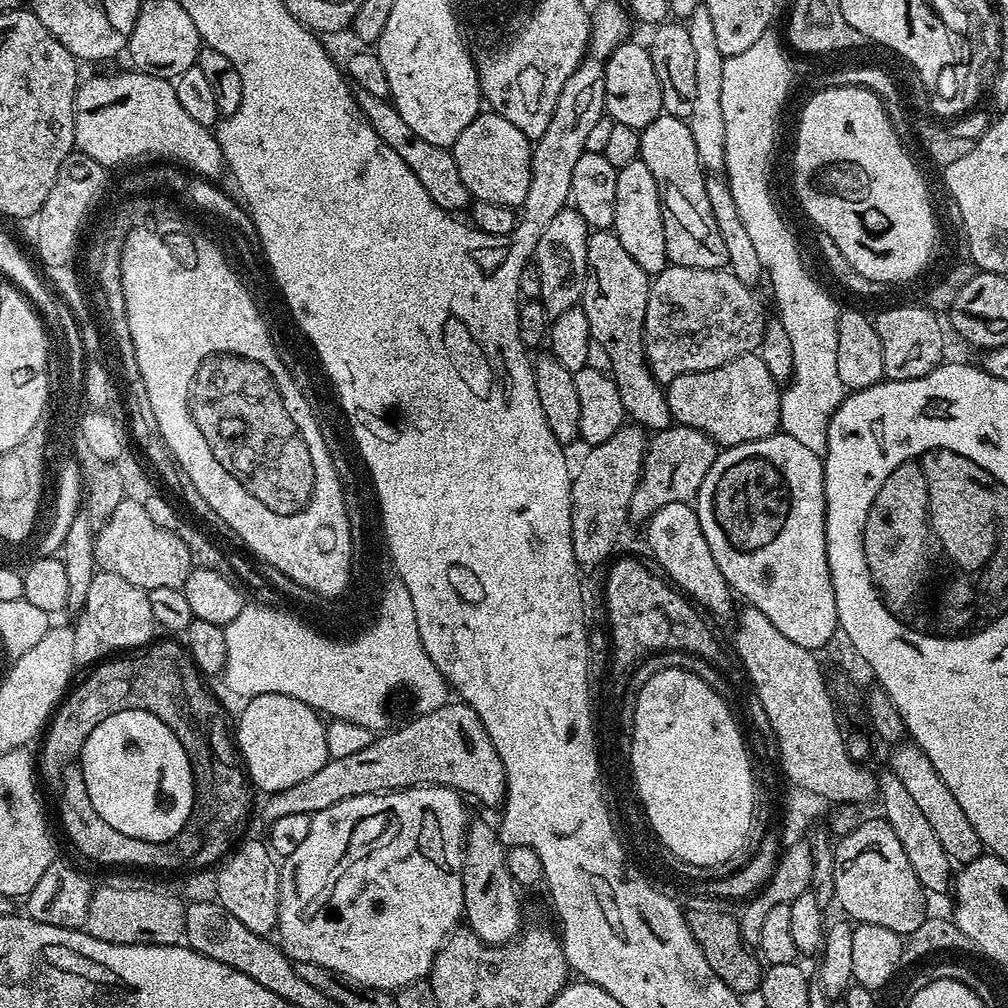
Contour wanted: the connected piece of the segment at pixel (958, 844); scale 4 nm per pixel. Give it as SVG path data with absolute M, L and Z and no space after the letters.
M911 742L897 745L891 752L889 769L902 781L913 801L920 808L929 825L933 827L934 834L942 843L942 848L953 863L963 866L983 855L984 847L978 838L977 831L970 825L970 820L962 811L957 798L951 793L946 782L942 781L941 775L934 768L934 764L927 758L924 751Z

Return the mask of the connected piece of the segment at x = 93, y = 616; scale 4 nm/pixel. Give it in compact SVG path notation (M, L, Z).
M97 571L90 582L90 590L86 590L86 602L82 609L88 615L88 624L92 632L108 648L128 648L124 650L140 650L153 639L152 631L157 631L154 614L150 614L150 598L144 589L130 586L126 578L118 578L118 574Z

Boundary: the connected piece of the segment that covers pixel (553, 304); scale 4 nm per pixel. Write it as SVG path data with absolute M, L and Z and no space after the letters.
M569 206L562 209L550 220L550 226L536 247L534 263L541 274L540 303L548 312L549 317L565 313L577 307L584 296L585 274L588 272L588 223L575 208Z

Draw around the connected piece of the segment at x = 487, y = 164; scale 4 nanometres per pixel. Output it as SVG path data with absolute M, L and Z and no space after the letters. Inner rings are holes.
M484 110L474 118L474 122L470 122L470 126L466 126L466 130L462 130L462 134L458 134L458 142L452 144L450 151L454 162L458 162L458 174L462 174L462 182L466 182L469 197L516 208L523 205L530 190L533 147L533 141L528 140L526 134L522 134L522 130L514 126L514 122L506 122L506 118L502 118L497 112Z

